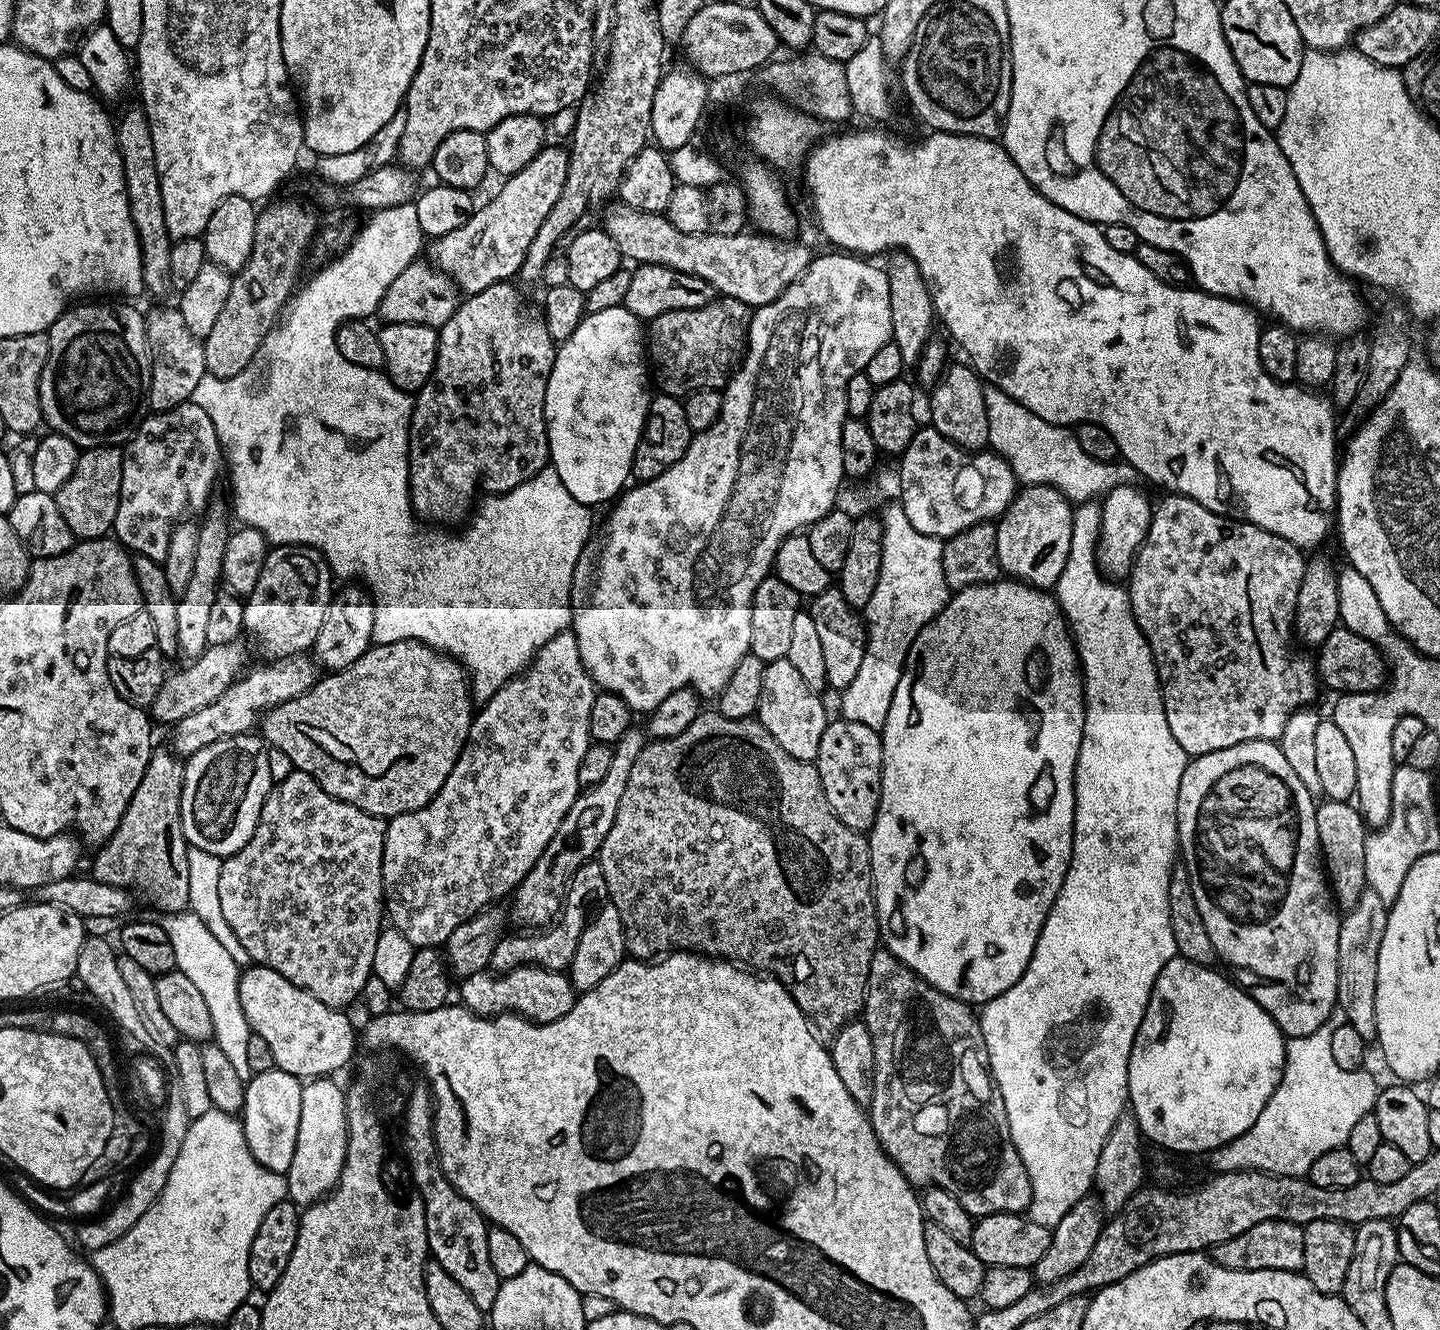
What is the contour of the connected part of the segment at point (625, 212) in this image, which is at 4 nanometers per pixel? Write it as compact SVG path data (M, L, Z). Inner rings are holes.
M619 202L609 203L608 207L604 209L602 213L602 227L605 232L610 234L610 238L614 238L614 242L618 246L621 257L623 257L625 261L636 260L635 263L637 265L661 264L670 270L682 270L682 274L694 274L694 278L702 278L702 282L710 282L710 286L719 295L729 296L730 298L738 298L738 302L746 302L749 308L753 310L778 299L780 295L782 295L782 293L785 292L785 290L791 286L791 284L797 280L797 278L802 275L804 271L807 270L814 255L813 249L810 250L806 245L799 244L799 239L784 239L774 236L765 236L763 234L755 234L756 236L751 236L751 231L748 230L739 232L738 234L714 234L713 232L709 231L703 232L702 234L682 234L682 230L677 230L674 225L669 222L667 215L658 212L643 212L642 210L634 210L630 206L626 206L625 204L621 204Z

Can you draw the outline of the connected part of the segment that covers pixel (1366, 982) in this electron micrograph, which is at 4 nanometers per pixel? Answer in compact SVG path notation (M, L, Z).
M1365 890L1362 898L1343 913L1338 930L1338 994L1336 1003L1339 1015L1366 1042L1376 1038L1376 983L1378 982L1378 946L1382 946L1382 934L1386 930L1389 907L1376 893Z

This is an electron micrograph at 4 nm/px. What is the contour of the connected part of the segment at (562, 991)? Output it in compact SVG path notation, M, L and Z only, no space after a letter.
M537 964L518 966L509 972L485 970L465 976L459 983L459 1003L475 1016L501 1016L504 1012L515 1012L536 1024L558 1022L558 1018L566 1018L566 1014L570 1014L578 999L576 987L572 985L567 971L546 970Z

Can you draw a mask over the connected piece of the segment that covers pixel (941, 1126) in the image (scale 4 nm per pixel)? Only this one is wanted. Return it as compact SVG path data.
M878 950L870 962L862 1019L874 1042L872 1129L898 1170L913 1186L931 1186L954 1194L974 1218L999 1212L1023 1213L1032 1200L1030 1178L1012 1141L1002 1094L988 1071L986 1042L973 1005L942 994L894 954Z

